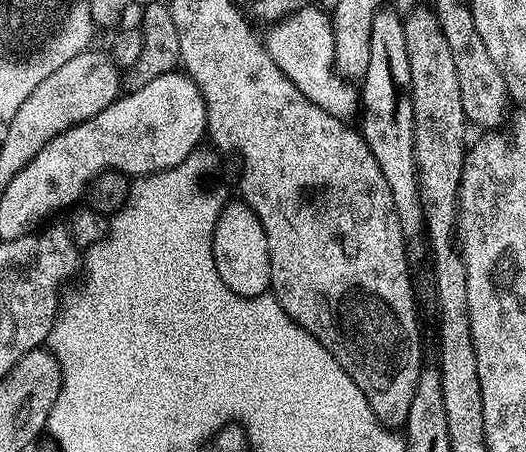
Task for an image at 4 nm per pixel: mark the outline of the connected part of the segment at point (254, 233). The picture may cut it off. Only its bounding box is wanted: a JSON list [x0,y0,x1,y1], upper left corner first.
[212,199,270,297]

